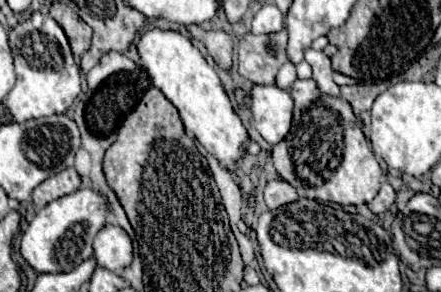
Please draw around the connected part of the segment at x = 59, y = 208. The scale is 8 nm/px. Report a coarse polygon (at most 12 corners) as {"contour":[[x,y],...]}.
{"contour":[[93,189],[35,207],[21,255],[67,273],[93,255],[105,197]]}

